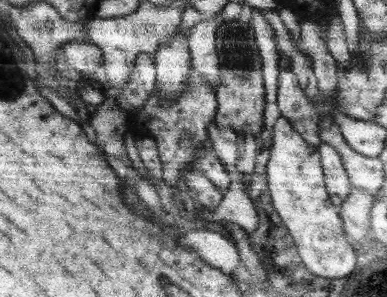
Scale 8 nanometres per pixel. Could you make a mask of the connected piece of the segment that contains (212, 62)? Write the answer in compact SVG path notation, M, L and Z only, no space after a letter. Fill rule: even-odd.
M204 18L187 36L191 54L191 68L207 80L208 86L216 92L222 77L220 63L215 47L216 28L219 26L215 18Z

